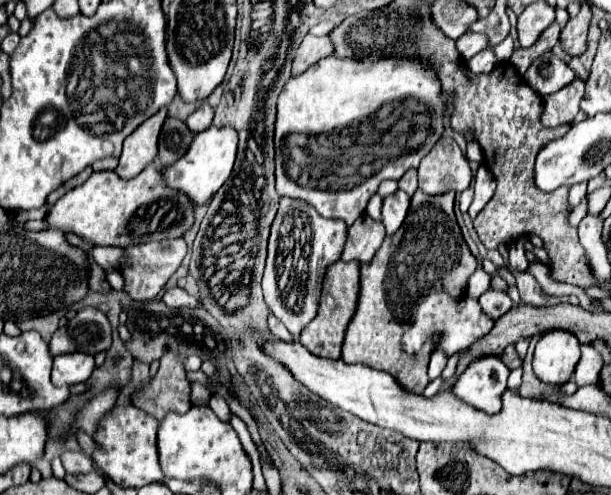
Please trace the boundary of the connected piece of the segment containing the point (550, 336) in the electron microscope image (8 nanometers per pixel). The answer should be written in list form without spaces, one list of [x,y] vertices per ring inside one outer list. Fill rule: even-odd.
[[[552,329],[540,335],[534,351],[534,371],[538,379],[552,385],[562,385],[574,373],[580,359],[580,341],[574,333]]]

